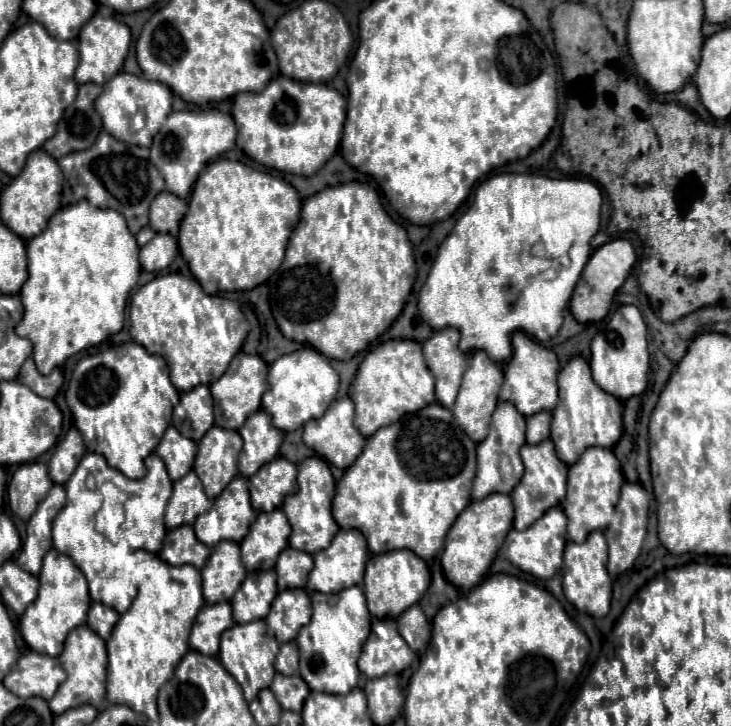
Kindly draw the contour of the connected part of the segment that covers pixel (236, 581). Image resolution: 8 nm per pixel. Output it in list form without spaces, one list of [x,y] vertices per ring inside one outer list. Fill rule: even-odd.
[[[227,540],[219,542],[207,560],[207,566],[201,570],[205,602],[229,602],[235,590],[239,590],[245,574],[247,570],[241,562],[239,544]]]

